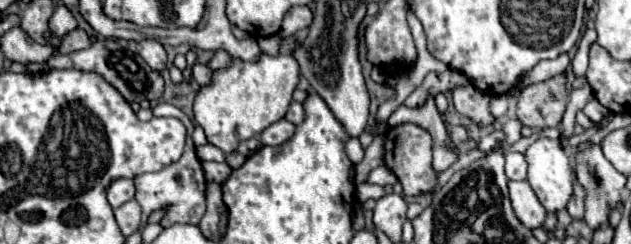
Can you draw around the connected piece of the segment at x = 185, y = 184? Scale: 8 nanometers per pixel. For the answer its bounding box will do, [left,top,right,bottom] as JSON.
[134,102,206,228]

